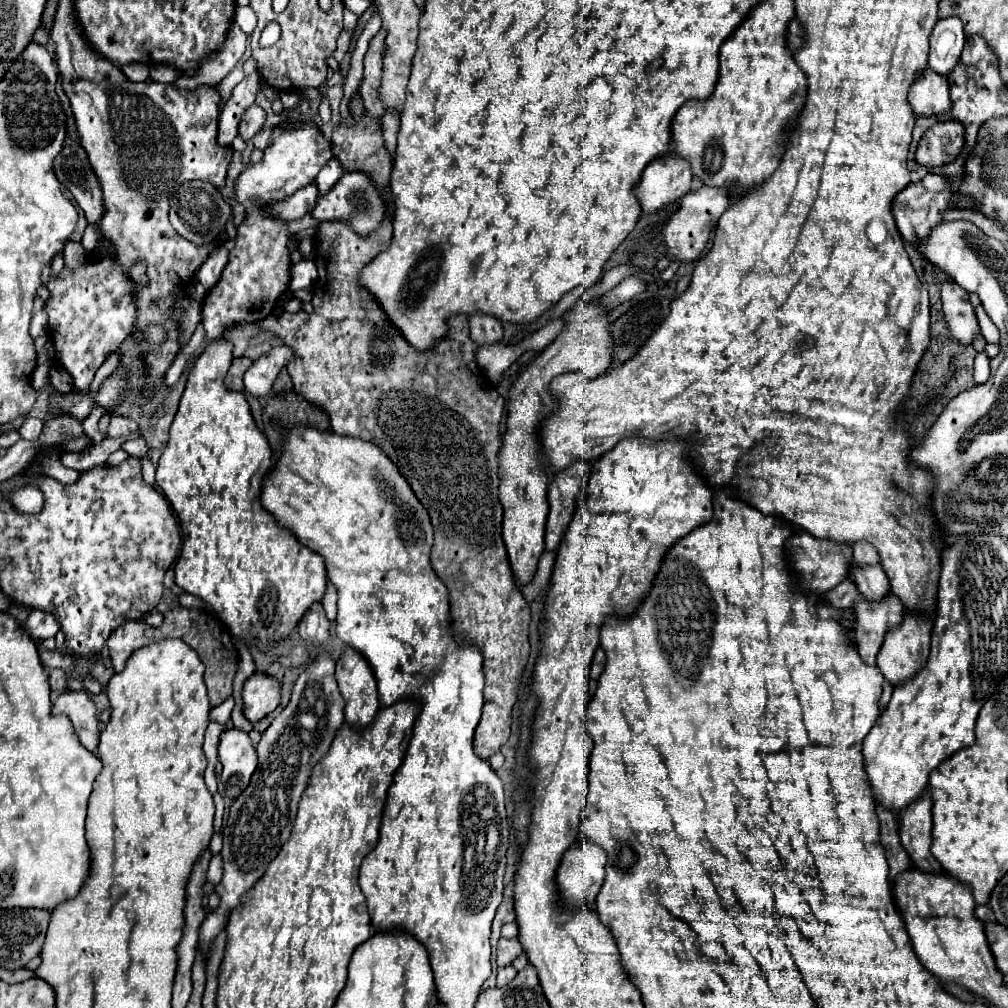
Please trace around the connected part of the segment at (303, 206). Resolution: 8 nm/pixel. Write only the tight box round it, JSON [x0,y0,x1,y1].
[270,181,318,221]

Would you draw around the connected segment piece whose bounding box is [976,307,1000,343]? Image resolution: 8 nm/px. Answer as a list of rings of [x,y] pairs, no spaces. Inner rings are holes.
[[[978,307],[978,309],[976,309],[976,315],[978,315],[980,327],[982,327],[982,335],[984,335],[986,343],[1000,343],[1000,333],[998,333],[996,325],[990,321],[990,317],[986,315],[984,307]]]

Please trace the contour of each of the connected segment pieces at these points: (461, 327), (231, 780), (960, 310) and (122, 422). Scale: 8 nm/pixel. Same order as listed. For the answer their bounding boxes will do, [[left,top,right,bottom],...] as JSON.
[[260,217,530,759],[218,729,256,801],[942,283,980,347],[108,417,138,437]]

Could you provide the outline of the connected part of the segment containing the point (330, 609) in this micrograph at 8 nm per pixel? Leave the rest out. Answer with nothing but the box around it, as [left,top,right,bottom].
[322,581,338,621]

